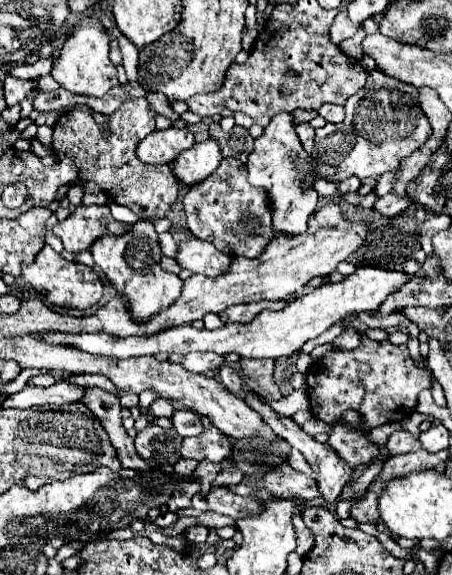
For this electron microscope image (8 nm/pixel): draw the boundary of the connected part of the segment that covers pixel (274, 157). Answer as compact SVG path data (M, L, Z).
M277 114L263 136L255 140L255 148L247 160L247 180L251 186L261 186L267 192L267 202L273 212L273 232L299 236L307 230L307 220L317 208L317 190L313 188L315 174L311 156L303 150L291 114Z

